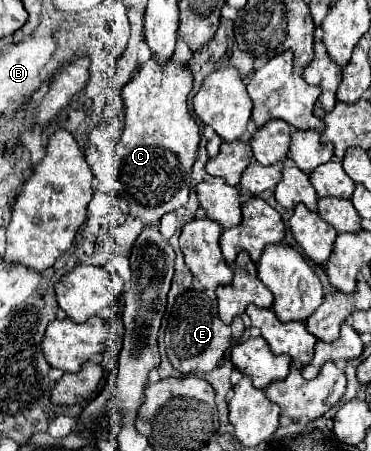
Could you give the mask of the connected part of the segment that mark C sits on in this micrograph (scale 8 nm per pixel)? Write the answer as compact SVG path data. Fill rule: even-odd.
M148 59L122 91L126 127L116 145L120 167L114 177L120 183L120 191L112 195L124 199L130 215L140 217L144 225L160 221L164 213L176 211L188 201L190 173L200 143L200 129L188 109L190 91L192 71L188 71L188 65L176 63L174 59L168 63Z

